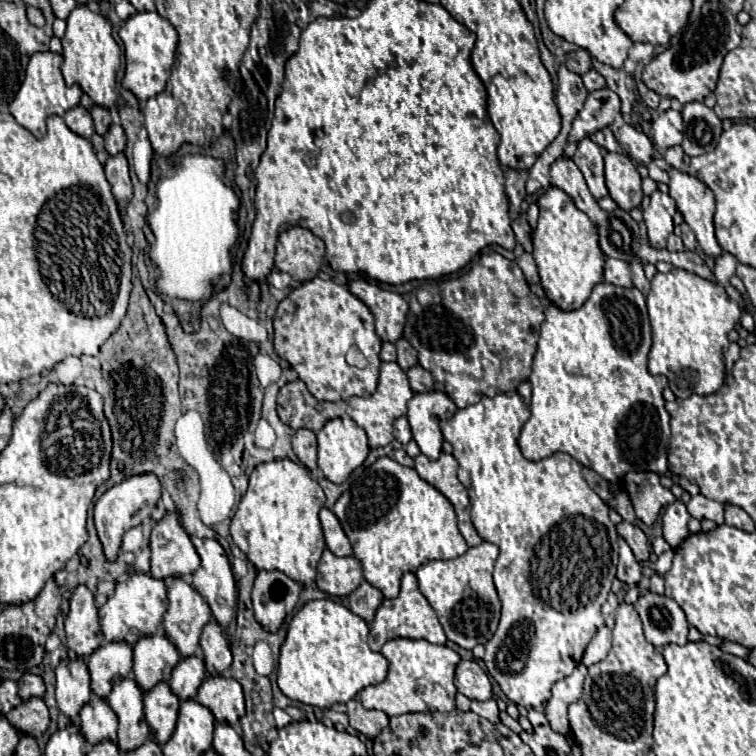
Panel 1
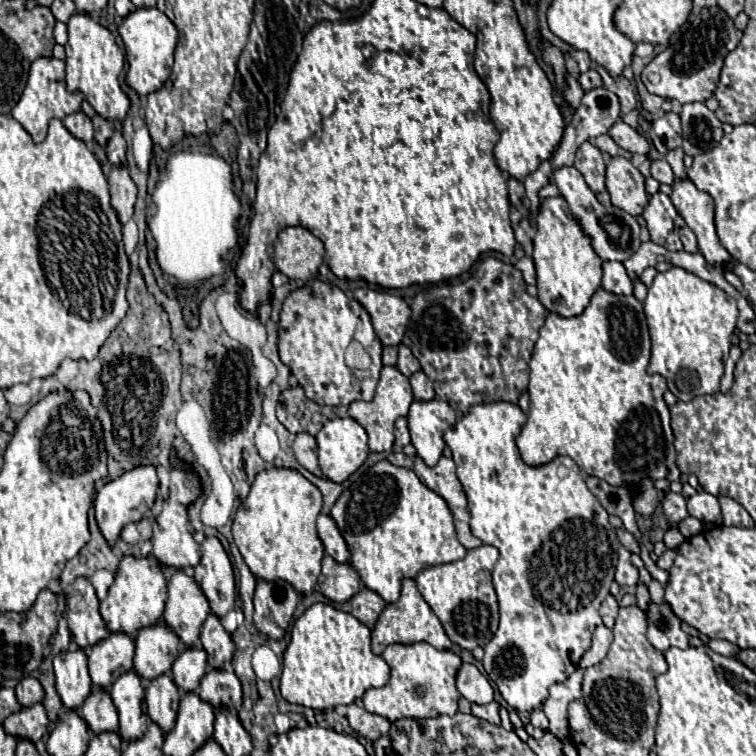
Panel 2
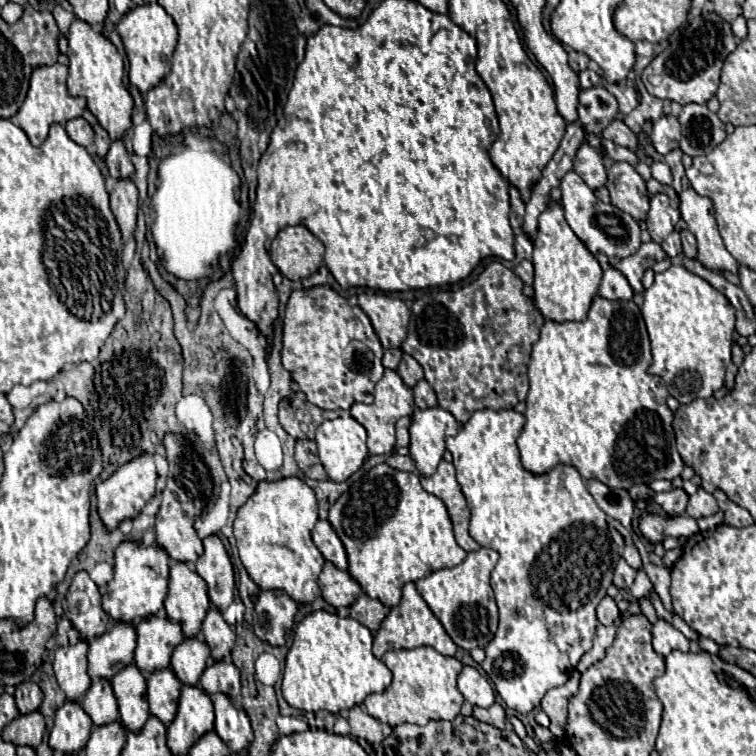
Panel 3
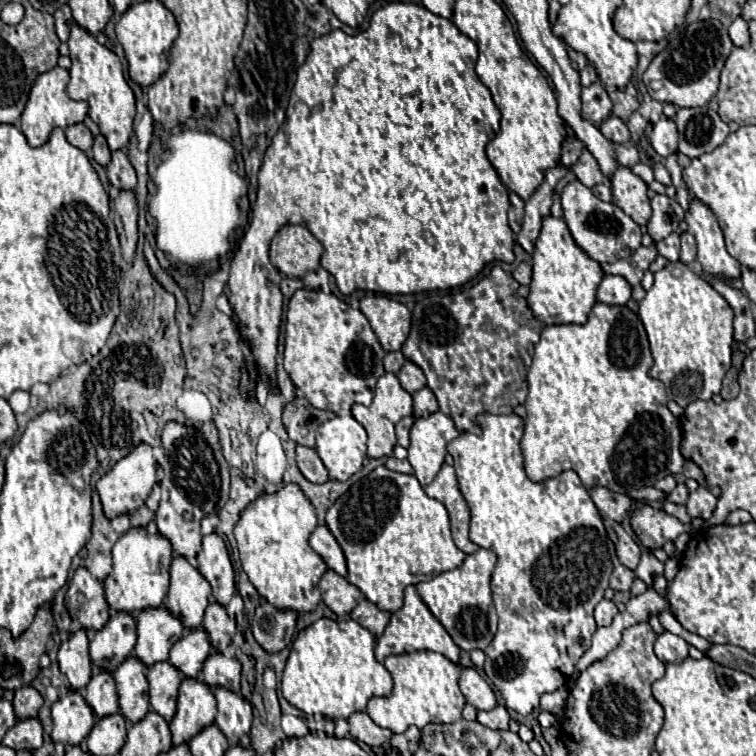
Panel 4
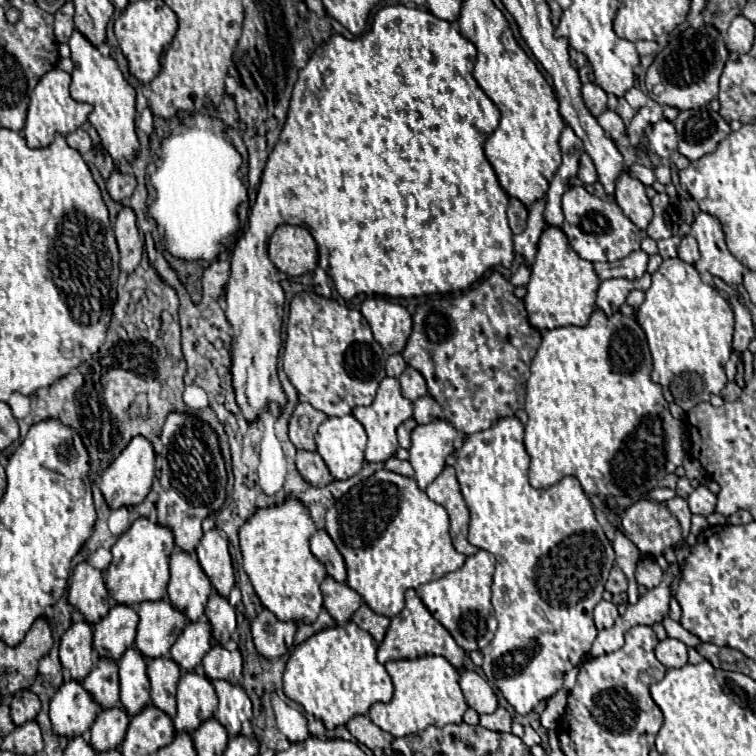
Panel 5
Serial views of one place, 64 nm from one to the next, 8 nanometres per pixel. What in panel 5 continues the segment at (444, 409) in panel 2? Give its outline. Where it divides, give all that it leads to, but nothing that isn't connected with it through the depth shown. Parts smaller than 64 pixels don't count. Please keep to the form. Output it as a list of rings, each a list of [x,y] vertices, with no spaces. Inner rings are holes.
[[[444,418],[432,420],[430,424],[418,424],[414,428],[408,462],[416,472],[414,478],[420,490],[426,490],[426,486],[442,472],[446,456],[454,450],[456,436],[456,428]]]

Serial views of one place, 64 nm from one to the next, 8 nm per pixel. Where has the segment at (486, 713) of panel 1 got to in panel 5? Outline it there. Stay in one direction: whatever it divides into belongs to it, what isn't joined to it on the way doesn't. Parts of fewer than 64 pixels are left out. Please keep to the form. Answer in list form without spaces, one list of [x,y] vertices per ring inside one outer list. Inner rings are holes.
[[[498,706],[496,712],[492,714],[482,714],[480,716],[480,724],[488,730],[496,730],[496,732],[510,732],[510,724],[512,724],[512,716],[502,708]]]

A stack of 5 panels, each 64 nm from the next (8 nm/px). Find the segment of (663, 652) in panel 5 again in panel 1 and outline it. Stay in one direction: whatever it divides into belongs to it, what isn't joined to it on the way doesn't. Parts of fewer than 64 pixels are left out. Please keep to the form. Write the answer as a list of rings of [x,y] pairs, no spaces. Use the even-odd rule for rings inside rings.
[[[646,592],[634,602],[634,610],[642,618],[644,634],[650,644],[662,650],[666,644],[688,642],[688,620],[682,608],[664,594]]]

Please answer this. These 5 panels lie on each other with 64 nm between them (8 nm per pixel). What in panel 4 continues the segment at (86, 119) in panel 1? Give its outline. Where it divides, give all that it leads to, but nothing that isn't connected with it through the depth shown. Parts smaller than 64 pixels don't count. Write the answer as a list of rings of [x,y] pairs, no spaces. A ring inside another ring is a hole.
[[[82,122],[82,124],[72,124],[70,128],[64,130],[66,132],[66,138],[70,144],[74,144],[76,148],[88,152],[92,148],[92,134],[88,130],[88,126]]]

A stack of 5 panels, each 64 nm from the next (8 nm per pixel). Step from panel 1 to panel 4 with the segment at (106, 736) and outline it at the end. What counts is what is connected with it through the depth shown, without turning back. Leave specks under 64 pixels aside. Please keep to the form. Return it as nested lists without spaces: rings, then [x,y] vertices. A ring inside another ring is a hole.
[[[96,672],[86,686],[86,704],[94,708],[94,716],[110,716],[110,712],[118,712],[118,694],[116,684],[110,672]]]

